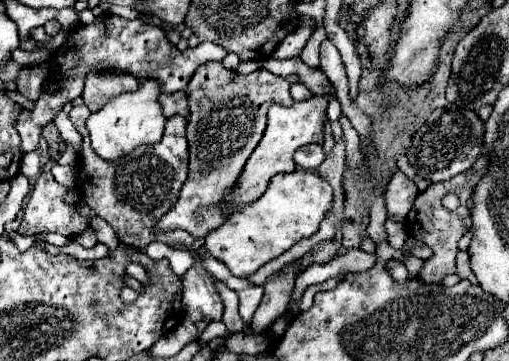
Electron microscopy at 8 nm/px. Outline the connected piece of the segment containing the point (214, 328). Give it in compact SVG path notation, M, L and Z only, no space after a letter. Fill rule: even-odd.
M210 322L206 326L206 330L200 332L200 334L202 334L202 340L206 340L206 342L210 342L216 336L222 336L222 338L228 338L230 336L230 332L226 330L226 326L222 322Z

